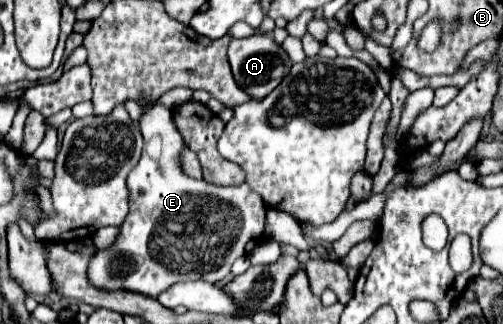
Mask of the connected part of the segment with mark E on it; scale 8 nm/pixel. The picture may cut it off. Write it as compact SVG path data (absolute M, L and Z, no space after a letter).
M150 103L144 107L144 115L140 119L140 129L142 129L142 135L144 135L144 149L142 149L142 157L138 161L138 165L130 171L128 175L128 205L130 205L130 211L118 231L118 237L116 241L106 247L106 249L98 249L92 257L90 257L90 265L88 265L88 281L102 289L102 291L114 291L114 289L124 289L124 291L136 291L136 293L142 293L142 295L148 295L148 297L158 297L162 293L162 287L164 285L174 285L178 281L192 281L192 279L204 279L208 283L220 283L222 279L226 279L230 275L230 267L232 263L238 259L238 257L244 257L252 251L252 247L258 243L258 239L262 237L262 229L264 229L264 203L254 203L256 195L248 191L246 185L238 185L234 187L234 197L240 199L240 201L252 201L252 203L232 203L232 187L214 187L210 183L206 183L204 179L192 179L188 175L182 173L180 169L180 151L186 147L184 145L184 139L182 135L178 133L174 121L172 121L172 111L158 105L158 103Z

